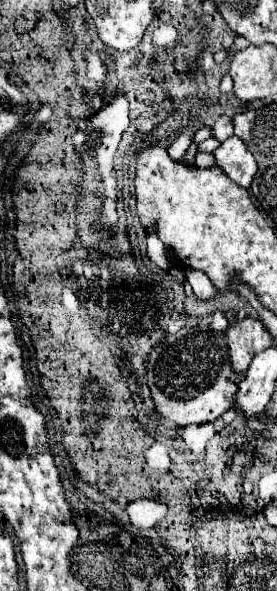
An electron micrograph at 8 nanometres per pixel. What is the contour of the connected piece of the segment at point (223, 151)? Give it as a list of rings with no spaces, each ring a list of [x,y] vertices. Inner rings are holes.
[[[231,137],[223,141],[223,145],[215,151],[215,159],[217,159],[217,165],[223,169],[223,173],[233,183],[245,189],[251,187],[251,181],[257,173],[257,161],[241,139]]]

